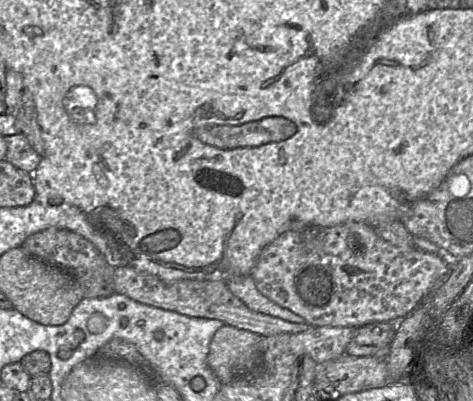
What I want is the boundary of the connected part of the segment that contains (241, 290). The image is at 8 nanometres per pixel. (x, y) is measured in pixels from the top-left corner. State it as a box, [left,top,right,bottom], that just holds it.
[227,275,305,323]

